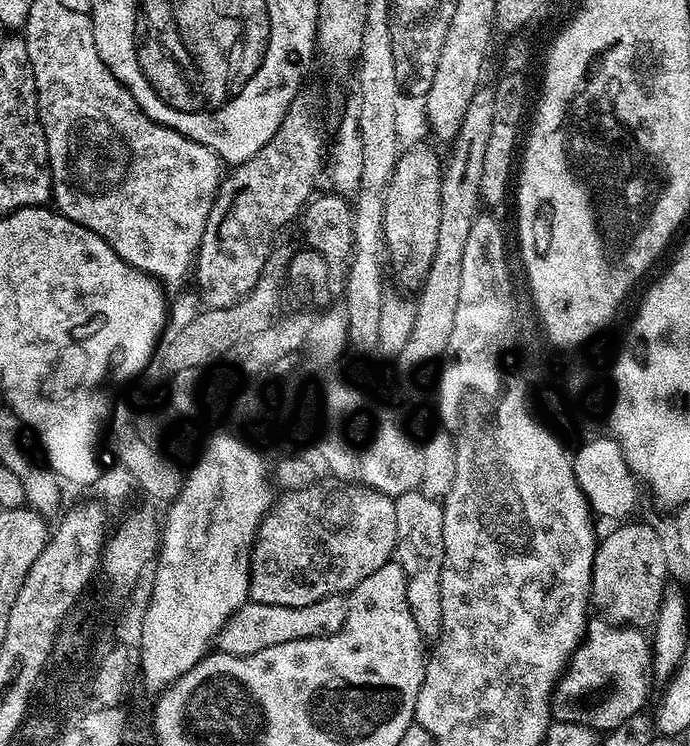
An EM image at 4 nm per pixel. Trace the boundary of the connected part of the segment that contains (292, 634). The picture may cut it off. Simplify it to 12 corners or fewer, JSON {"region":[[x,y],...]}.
{"region":[[251,600],[224,624],[219,651],[245,656],[334,634],[348,601],[310,606]]}

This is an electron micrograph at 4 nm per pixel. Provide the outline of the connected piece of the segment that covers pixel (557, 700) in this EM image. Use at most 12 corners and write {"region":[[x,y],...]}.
{"region":[[592,618],[552,714],[597,730],[637,715],[653,683],[636,626]]}

